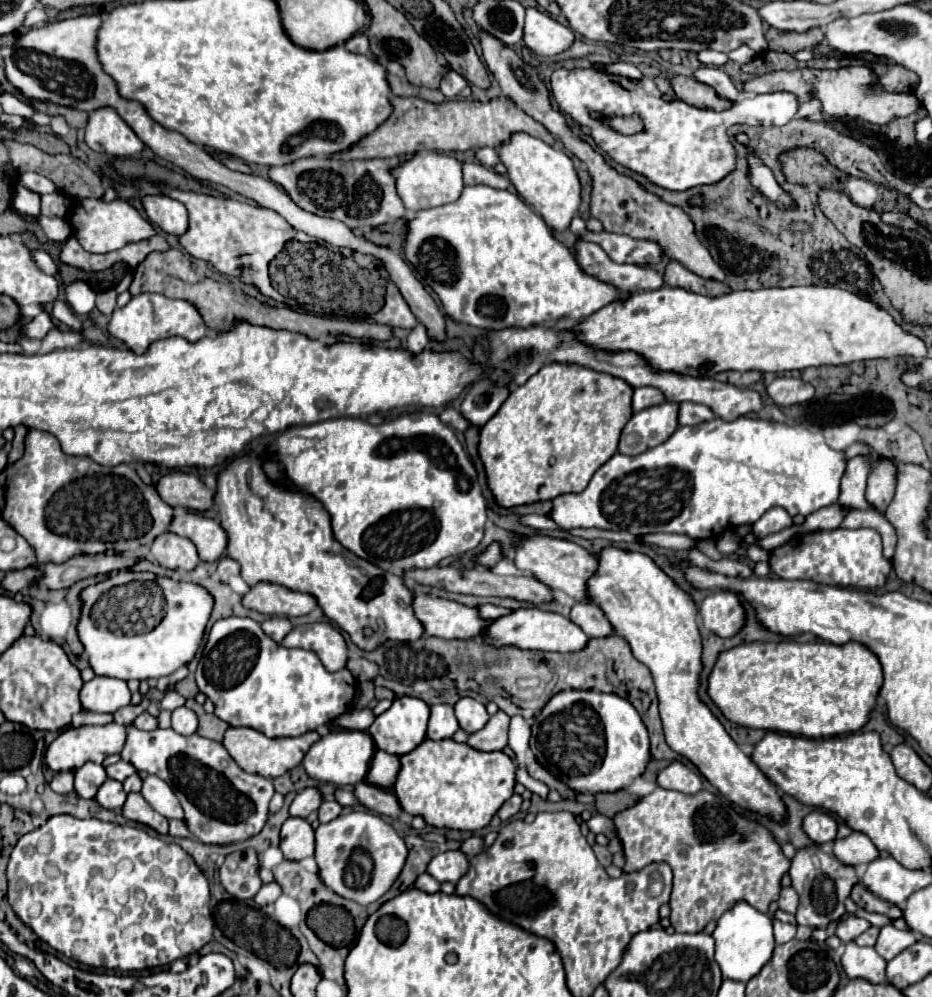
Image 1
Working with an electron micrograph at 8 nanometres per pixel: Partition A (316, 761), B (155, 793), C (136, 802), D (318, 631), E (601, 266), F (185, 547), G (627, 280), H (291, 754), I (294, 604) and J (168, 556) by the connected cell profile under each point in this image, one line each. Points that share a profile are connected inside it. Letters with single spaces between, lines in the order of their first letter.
A
B
C
D
E G
F J
H
I

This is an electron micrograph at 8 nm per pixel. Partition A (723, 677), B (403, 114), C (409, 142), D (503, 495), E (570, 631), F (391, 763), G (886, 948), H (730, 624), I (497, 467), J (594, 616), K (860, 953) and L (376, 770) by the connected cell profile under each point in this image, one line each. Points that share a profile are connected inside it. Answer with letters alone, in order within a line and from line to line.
A
B C
D I
E
F L
G
H
J
K

